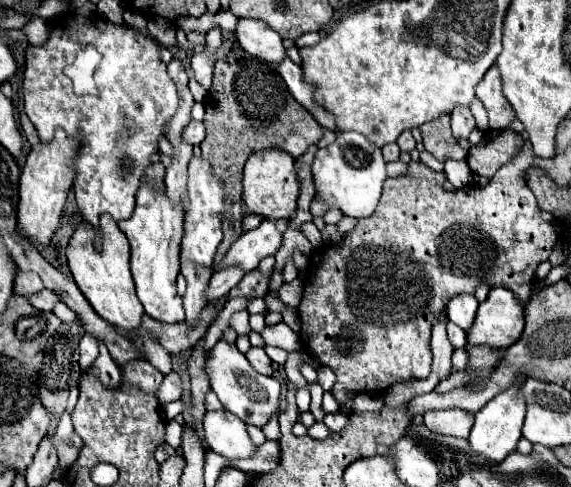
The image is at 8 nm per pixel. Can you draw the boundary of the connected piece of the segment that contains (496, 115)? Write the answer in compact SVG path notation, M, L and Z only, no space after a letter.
M492 66L480 84L476 86L476 98L484 104L490 118L492 130L502 130L514 120L514 110L510 108L508 100L502 96L502 84L500 84L500 72L496 66Z

